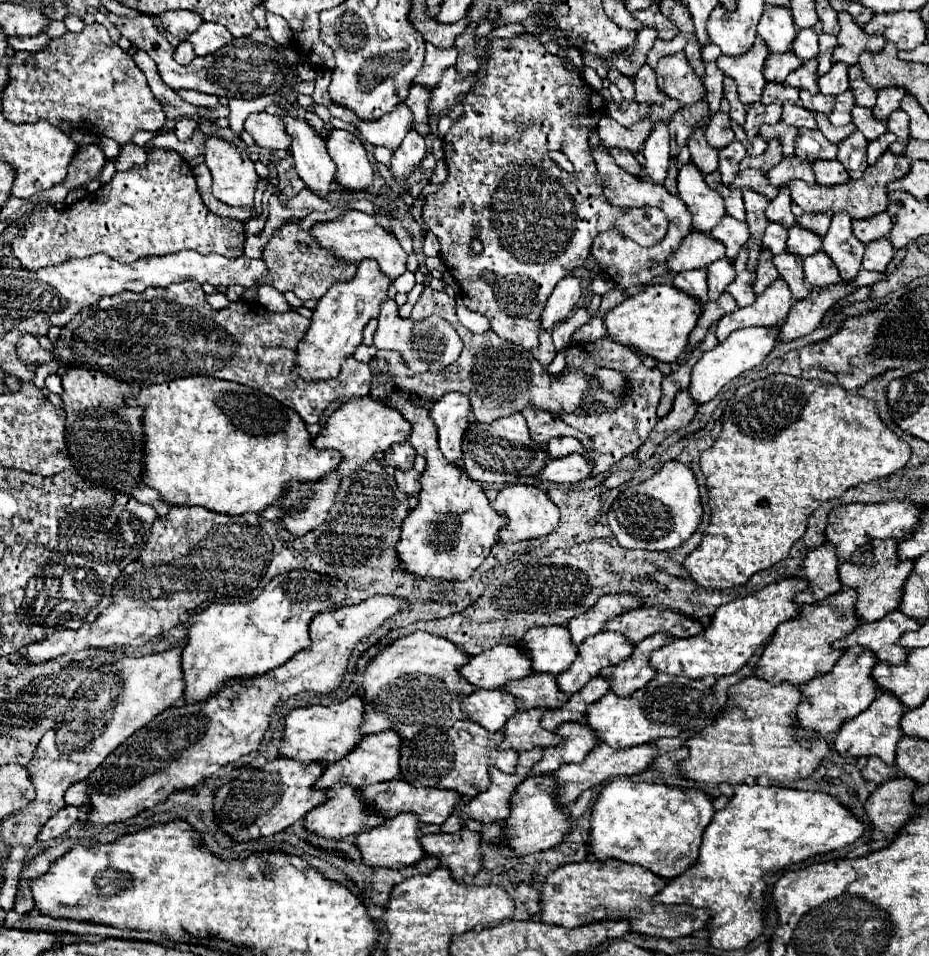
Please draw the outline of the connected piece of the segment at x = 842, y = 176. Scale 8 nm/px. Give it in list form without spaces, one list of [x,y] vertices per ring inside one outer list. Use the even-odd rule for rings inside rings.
[[[816,161],[812,163],[814,173],[816,173],[816,183],[830,187],[830,185],[840,185],[846,183],[850,177],[846,173],[846,169],[842,167],[840,161]]]

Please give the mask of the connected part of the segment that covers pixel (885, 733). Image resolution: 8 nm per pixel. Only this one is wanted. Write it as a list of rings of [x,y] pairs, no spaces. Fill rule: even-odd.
[[[880,693],[878,699],[872,701],[872,705],[862,711],[860,715],[848,719],[848,723],[844,723],[844,727],[840,727],[840,731],[836,733],[836,737],[832,739],[830,747],[836,749],[842,757],[870,757],[876,755],[880,757],[886,765],[894,765],[896,761],[896,743],[902,737],[902,729],[900,729],[900,719],[904,713],[904,705],[898,699],[892,699],[890,693]]]

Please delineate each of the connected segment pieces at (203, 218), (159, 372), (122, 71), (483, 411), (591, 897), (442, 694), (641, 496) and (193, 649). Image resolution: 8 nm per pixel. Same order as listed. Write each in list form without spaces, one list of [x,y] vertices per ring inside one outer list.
[[[156,147],[148,153],[142,167],[132,167],[124,173],[116,171],[110,183],[102,185],[98,191],[86,195],[74,205],[62,209],[56,209],[54,205],[34,207],[24,223],[24,235],[12,241],[12,253],[28,271],[38,271],[42,267],[60,265],[72,257],[90,257],[96,253],[106,253],[120,263],[134,263],[148,255],[168,255],[182,249],[194,249],[202,255],[220,253],[228,259],[238,259],[244,249],[244,239],[246,235],[242,221],[222,219],[208,211],[196,189],[192,167],[176,151]]]
[[[184,281],[164,289],[150,287],[142,293],[124,291],[114,297],[102,297],[98,303],[76,313],[72,321],[66,327],[62,327],[60,339],[54,343],[54,355],[58,355],[60,363],[64,363],[66,367],[80,365],[80,367],[96,369],[138,389],[172,381],[178,377],[190,377],[190,375],[206,375],[206,377],[236,381],[274,397],[286,407],[292,407],[306,421],[306,425],[314,425],[320,421],[330,401],[366,397],[370,393],[372,371],[366,363],[348,357],[342,365],[338,379],[312,383],[298,377],[294,369],[294,357],[296,357],[296,347],[304,337],[308,325],[310,319],[302,317],[298,311],[272,313],[260,303],[244,301],[244,299],[234,301],[226,309],[216,311],[206,303],[200,283]]]
[[[98,23],[80,33],[66,31],[62,37],[50,39],[44,51],[14,53],[8,77],[8,87],[2,89],[2,113],[12,123],[36,123],[40,119],[54,127],[62,121],[86,123],[118,145],[130,143],[138,131],[158,133],[166,123],[142,69],[132,55],[110,41],[108,31]]]
[[[430,287],[424,289],[422,297],[418,299],[418,303],[412,309],[414,319],[424,319],[428,315],[440,315],[440,317],[448,319],[450,323],[458,323],[458,333],[464,339],[464,353],[458,357],[456,363],[452,363],[442,373],[416,375],[412,369],[408,369],[404,365],[404,361],[398,353],[380,351],[378,357],[370,363],[370,367],[374,371],[390,377],[398,389],[402,389],[402,391],[408,389],[412,395],[418,395],[420,399],[432,397],[433,401],[437,401],[442,395],[446,395],[450,391],[462,393],[470,399],[472,409],[476,411],[476,421],[482,421],[482,423],[490,423],[498,417],[518,413],[528,405],[536,405],[538,409],[552,411],[552,413],[580,411],[580,397],[586,391],[590,391],[590,385],[588,385],[586,375],[582,371],[564,371],[560,377],[550,381],[548,371],[532,357],[530,351],[526,351],[524,347],[520,347],[512,341],[500,339],[494,331],[486,331],[482,335],[468,331],[458,321],[456,301],[448,293],[434,291]]]
[[[586,859],[580,863],[568,863],[552,871],[552,875],[548,875],[544,881],[544,891],[540,893],[540,921],[572,929],[604,919],[620,919],[628,921],[632,931],[664,939],[678,939],[704,929],[710,919],[710,911],[696,909],[692,905],[652,903],[654,895],[662,891],[664,885],[666,881],[658,875],[652,875],[652,871],[616,859]]]
[[[424,631],[396,639],[366,665],[362,681],[364,723],[360,731],[366,735],[378,729],[396,729],[398,735],[402,735],[404,727],[414,727],[414,723],[426,727],[448,727],[448,709],[452,721],[466,719],[466,715],[460,711],[460,703],[476,689],[458,673],[458,667],[462,667],[466,661],[468,655],[464,655],[460,647],[448,639],[434,637]]]
[[[668,461],[662,469],[640,485],[626,487],[608,511],[608,527],[626,549],[666,551],[680,547],[702,521],[700,491],[694,473],[680,461]]]
[[[290,571],[274,577],[266,589],[250,603],[212,603],[200,613],[188,619],[188,635],[182,645],[182,671],[184,671],[184,697],[192,701],[204,701],[212,693],[224,687],[228,679],[256,677],[272,671],[286,663],[294,653],[308,647],[310,635],[308,625],[318,611],[330,611],[336,603],[344,599],[344,581],[318,577],[314,579],[308,571]]]

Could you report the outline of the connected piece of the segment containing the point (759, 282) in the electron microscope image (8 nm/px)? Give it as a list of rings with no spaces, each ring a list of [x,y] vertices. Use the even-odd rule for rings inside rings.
[[[760,251],[760,257],[758,257],[758,265],[756,265],[756,281],[752,285],[752,291],[756,295],[760,295],[770,283],[774,283],[778,279],[778,271],[772,263],[772,253],[770,251]]]

